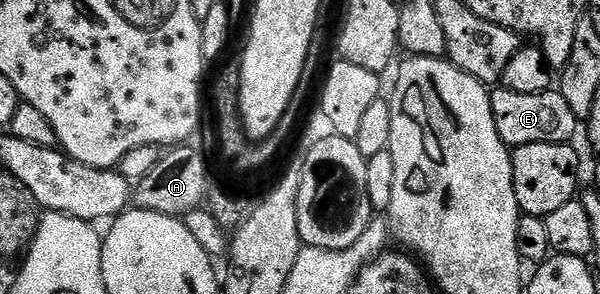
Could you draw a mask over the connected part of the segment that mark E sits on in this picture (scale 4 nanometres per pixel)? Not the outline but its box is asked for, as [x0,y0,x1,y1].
[491,88,578,147]

